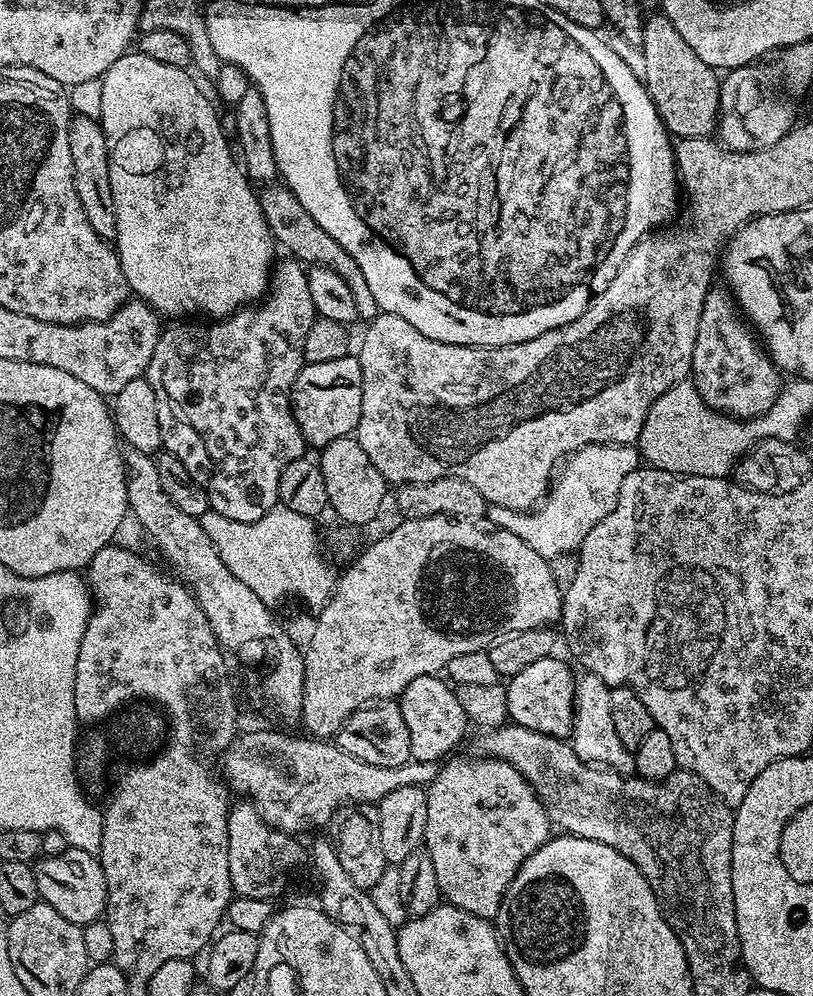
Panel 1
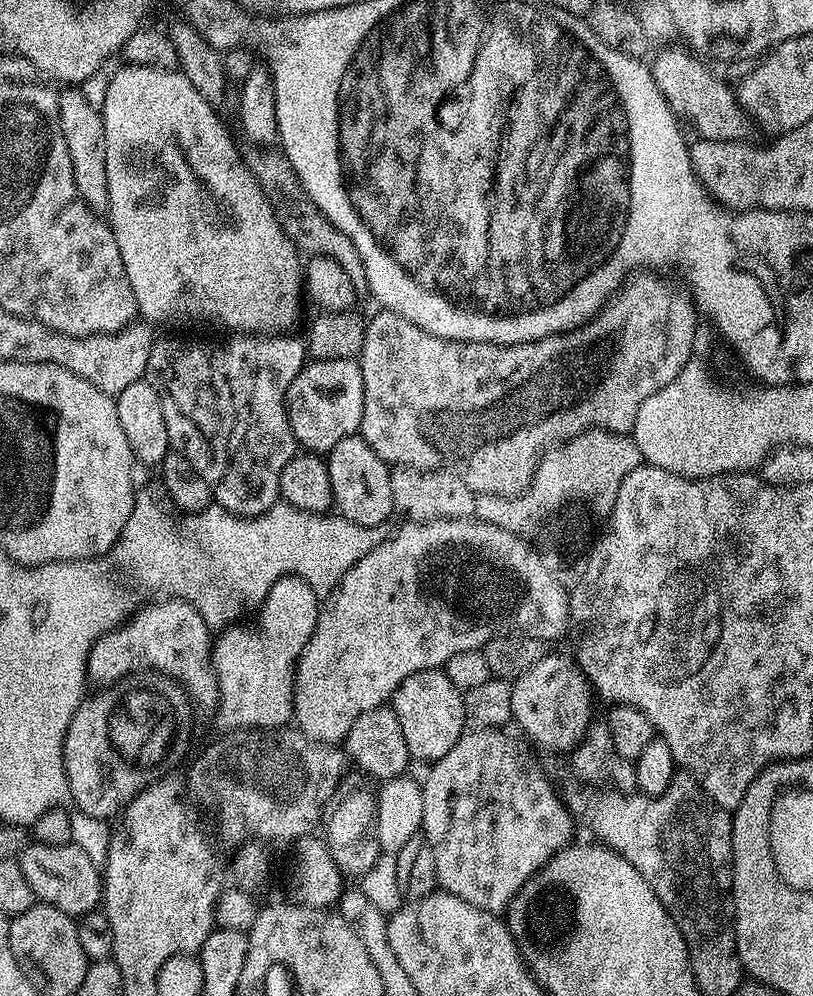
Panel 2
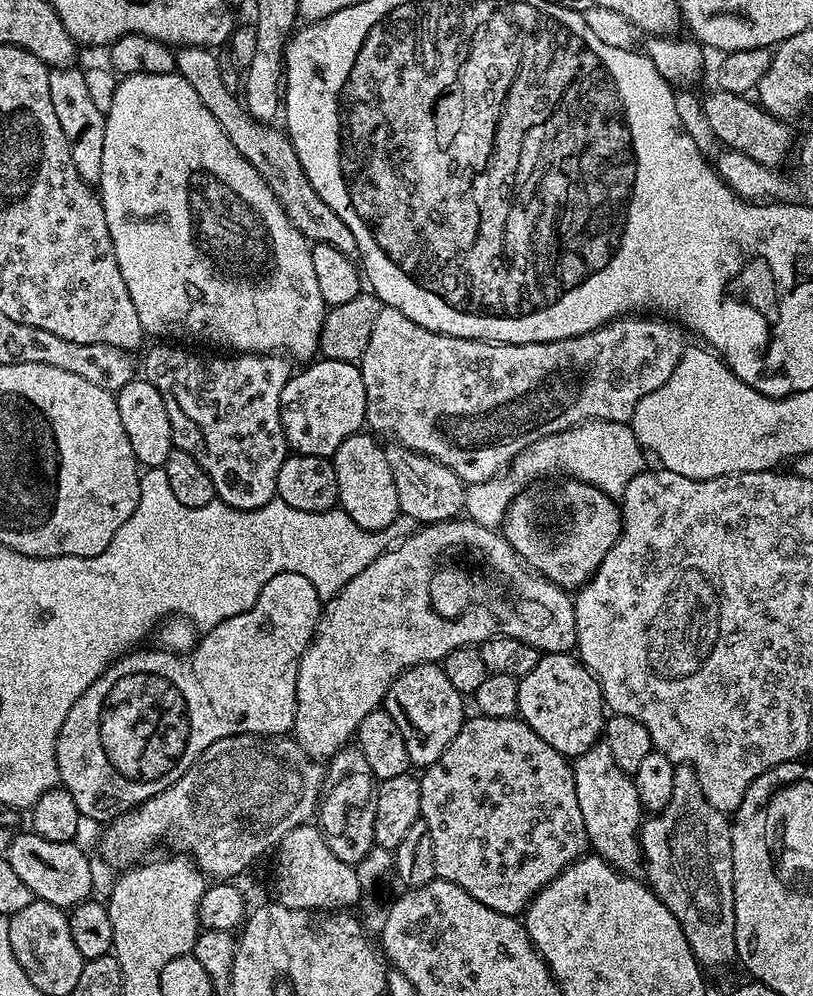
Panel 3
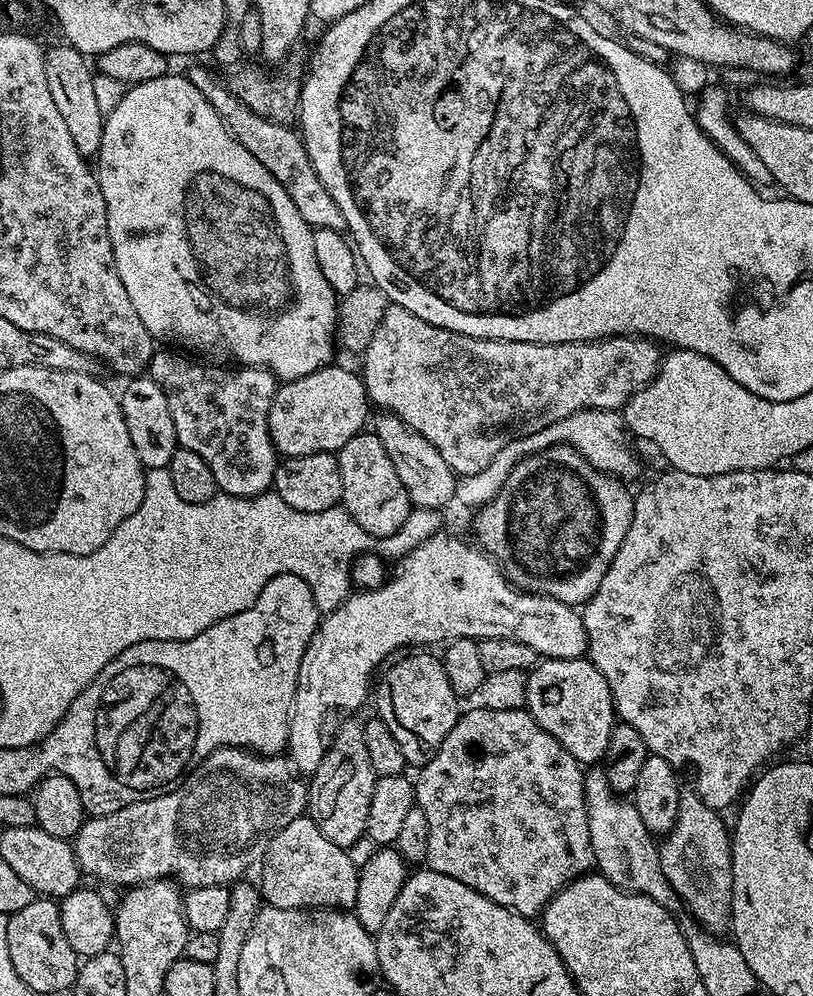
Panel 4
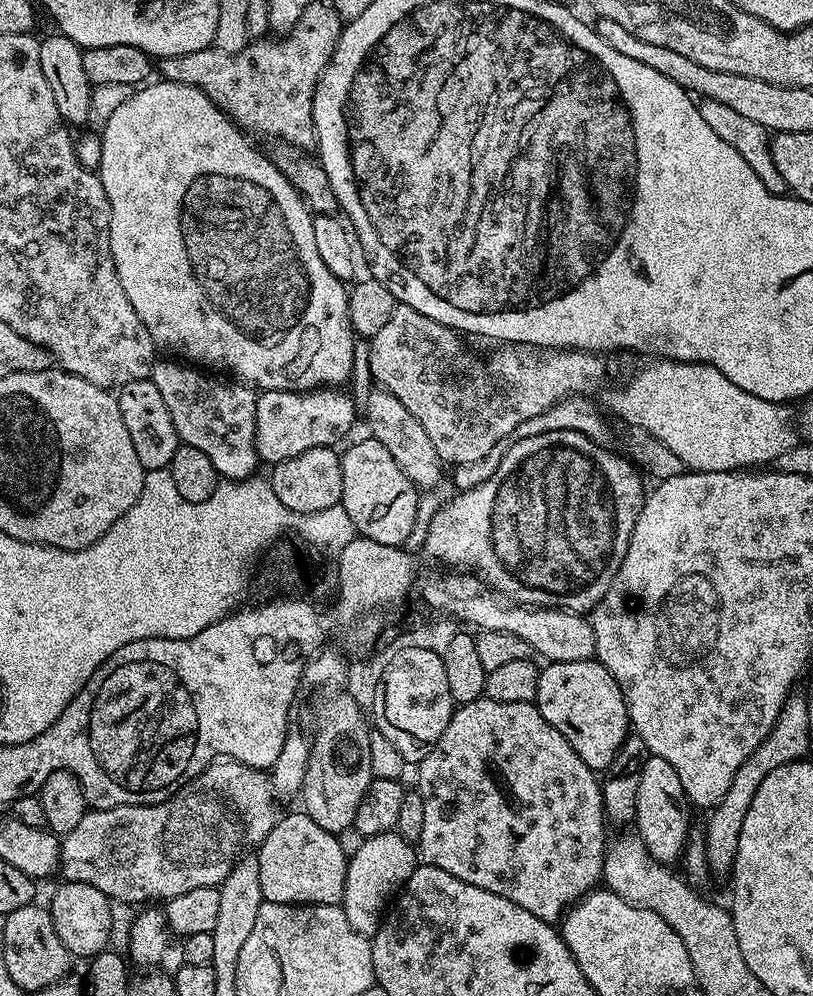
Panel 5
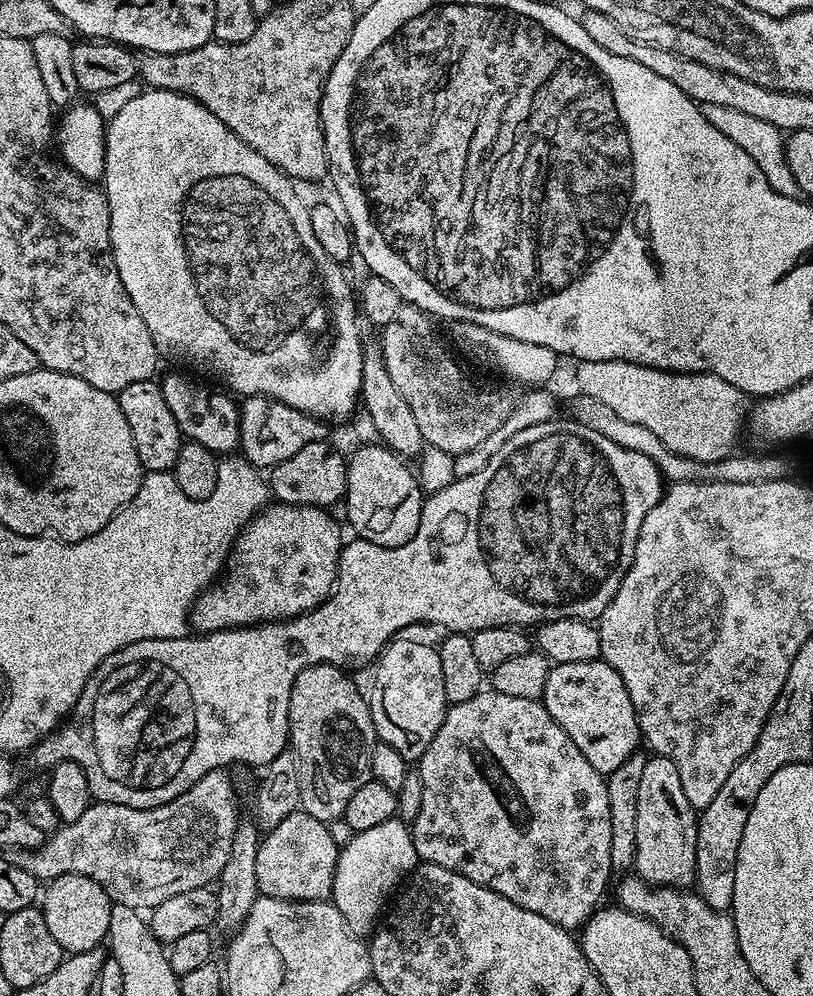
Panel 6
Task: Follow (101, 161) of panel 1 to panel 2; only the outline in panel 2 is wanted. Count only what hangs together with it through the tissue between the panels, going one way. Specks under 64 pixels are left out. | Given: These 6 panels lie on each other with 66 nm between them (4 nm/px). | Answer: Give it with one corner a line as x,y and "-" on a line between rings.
68,86
63,91
59,93
58,118
66,150
70,150
70,166
74,166
74,186
78,186
78,194
86,202
86,206
90,206
90,210
107,213
110,188
106,186
106,134
103,115
97,108
90,106
86,98
82,98
79,87

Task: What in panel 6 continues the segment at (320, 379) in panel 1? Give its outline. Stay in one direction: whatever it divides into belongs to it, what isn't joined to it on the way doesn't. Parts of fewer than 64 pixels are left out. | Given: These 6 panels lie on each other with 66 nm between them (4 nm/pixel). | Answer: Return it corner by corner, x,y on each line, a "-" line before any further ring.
246,396
239,401
240,410
240,447
243,459
261,470
270,470
278,462
286,462
293,454
298,454
302,446
310,442
328,440
329,425
317,416
294,410
281,400
269,400
267,396

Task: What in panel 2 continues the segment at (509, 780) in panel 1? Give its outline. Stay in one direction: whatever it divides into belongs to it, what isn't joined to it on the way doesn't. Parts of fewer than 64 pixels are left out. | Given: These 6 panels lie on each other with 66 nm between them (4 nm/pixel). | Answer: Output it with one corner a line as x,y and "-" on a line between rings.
477,727
465,731
453,748
429,767
428,777
422,780
422,831
434,850
437,885
462,898
462,902
470,902
470,906
497,914
507,909
518,890
550,857
574,840
574,817
568,805
544,777
539,762
528,756
529,745
524,744
519,744
508,730

